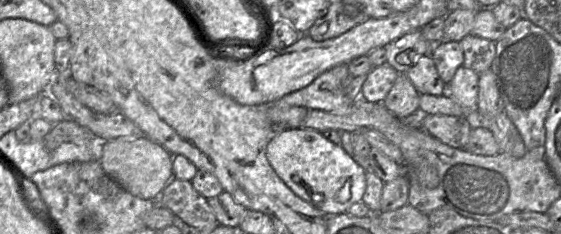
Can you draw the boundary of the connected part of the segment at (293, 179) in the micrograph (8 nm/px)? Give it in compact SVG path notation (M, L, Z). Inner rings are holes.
M311 128L284 129L267 144L266 157L283 182L301 199L327 214L341 214L362 200L366 189L366 170L356 163L341 145L334 144L322 132Z

